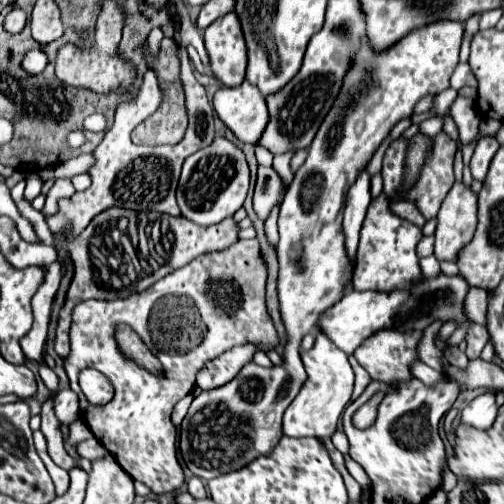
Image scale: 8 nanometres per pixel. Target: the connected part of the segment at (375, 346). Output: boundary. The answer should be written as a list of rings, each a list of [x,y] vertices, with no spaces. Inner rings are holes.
[[[378,331],[354,351],[354,357],[374,381],[406,381],[412,379],[410,363],[418,359],[416,343],[420,335],[420,331]]]

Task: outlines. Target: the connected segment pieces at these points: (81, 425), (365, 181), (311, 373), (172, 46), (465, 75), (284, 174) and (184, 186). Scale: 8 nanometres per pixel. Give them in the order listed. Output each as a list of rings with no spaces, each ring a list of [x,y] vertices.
[[[78,419],[78,421],[74,421],[74,423],[70,423],[70,437],[66,439],[66,451],[72,455],[72,457],[76,457],[78,459],[78,453],[76,453],[76,449],[74,449],[74,445],[78,443],[78,441],[84,441],[84,439],[88,439],[88,437],[92,437],[92,431],[90,431],[90,427],[82,421],[82,419]]]
[[[362,171],[360,177],[356,179],[356,183],[348,189],[346,207],[344,207],[344,223],[342,223],[344,247],[348,249],[348,259],[350,259],[352,267],[356,263],[358,233],[360,233],[360,227],[362,227],[362,221],[364,221],[364,215],[366,215],[370,201],[372,201],[372,197],[370,197],[370,175],[366,171]]]
[[[320,327],[316,331],[316,343],[310,351],[302,351],[302,363],[306,367],[308,379],[302,385],[298,397],[292,401],[292,405],[284,413],[282,431],[288,437],[330,437],[336,433],[340,415],[348,407],[354,391],[354,371],[348,363],[348,357],[344,351],[340,351],[322,331]]]
[[[162,39],[158,55],[152,57],[148,53],[148,41],[144,41],[144,59],[146,59],[146,67],[152,69],[160,81],[160,89],[162,89],[162,103],[156,109],[156,113],[152,113],[148,119],[144,119],[134,131],[132,131],[132,141],[136,145],[174,145],[178,143],[184,133],[186,133],[186,125],[188,125],[188,117],[186,117],[186,107],[184,107],[184,89],[180,83],[180,61],[178,61],[178,45],[174,39]]]
[[[459,62],[450,78],[450,87],[458,91],[465,86],[477,88],[477,85],[477,80],[469,64]]]
[[[286,153],[286,155],[276,155],[276,157],[274,157],[274,169],[276,169],[276,173],[278,173],[278,177],[282,179],[282,185],[284,185],[282,195],[286,193],[286,189],[288,189],[292,177],[294,177],[294,173],[290,171],[290,159],[292,159],[292,155],[294,155],[294,153]]]
[[[216,137],[212,145],[196,151],[184,161],[176,197],[186,219],[198,225],[214,225],[226,217],[232,217],[242,207],[248,187],[250,169],[242,149],[224,137]]]

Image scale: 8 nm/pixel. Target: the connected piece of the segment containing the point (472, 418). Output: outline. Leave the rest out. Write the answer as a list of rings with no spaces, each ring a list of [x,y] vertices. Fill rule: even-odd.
[[[488,391],[478,395],[464,411],[462,411],[462,423],[468,423],[472,427],[478,429],[486,429],[492,427],[494,419],[498,413],[498,405],[496,405],[496,393]]]

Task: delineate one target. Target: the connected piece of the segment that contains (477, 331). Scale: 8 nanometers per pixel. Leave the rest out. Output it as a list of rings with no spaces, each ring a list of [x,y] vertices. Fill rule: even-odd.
[[[472,323],[466,331],[466,357],[468,359],[478,359],[480,351],[484,349],[484,345],[488,343],[488,331],[484,325]]]

